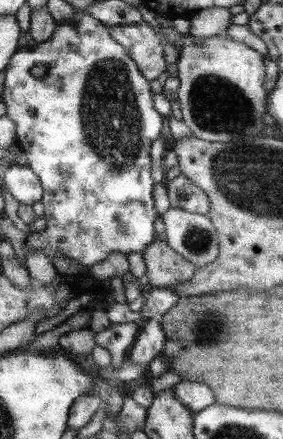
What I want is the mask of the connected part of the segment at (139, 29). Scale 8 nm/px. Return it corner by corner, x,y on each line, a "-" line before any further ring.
142,21
138,24
115,26
112,35
135,60
145,79
151,82
163,77
168,66
164,58
164,48
160,36
148,23

